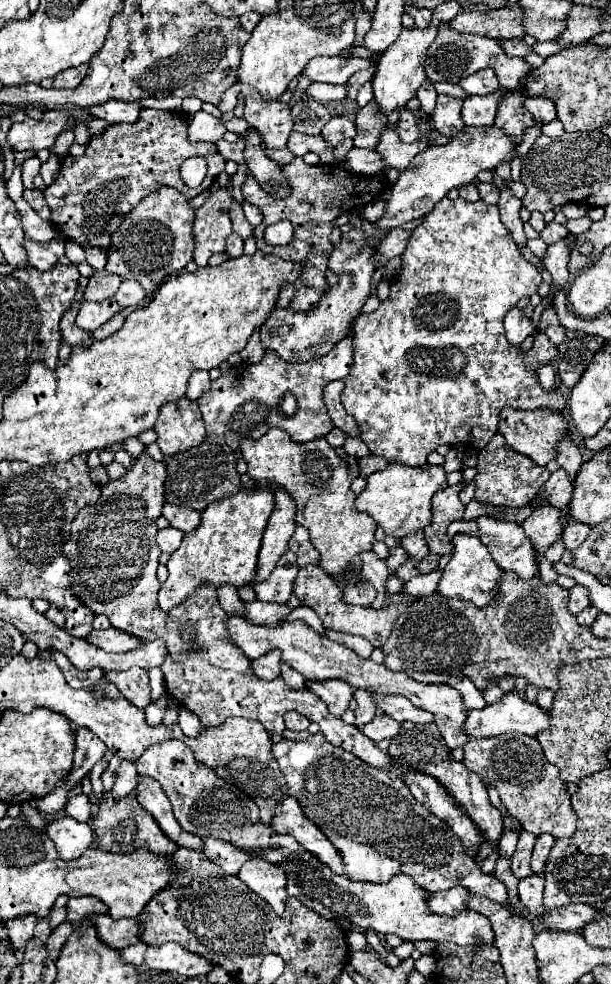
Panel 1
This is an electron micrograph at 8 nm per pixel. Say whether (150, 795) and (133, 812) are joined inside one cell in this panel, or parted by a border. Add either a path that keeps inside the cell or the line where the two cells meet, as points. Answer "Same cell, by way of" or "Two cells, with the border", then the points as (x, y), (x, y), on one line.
Two cells, with the border (135, 800), (145, 808), (145, 811), (148, 811), (148, 814), (155, 818), (163, 833), (180, 848)

